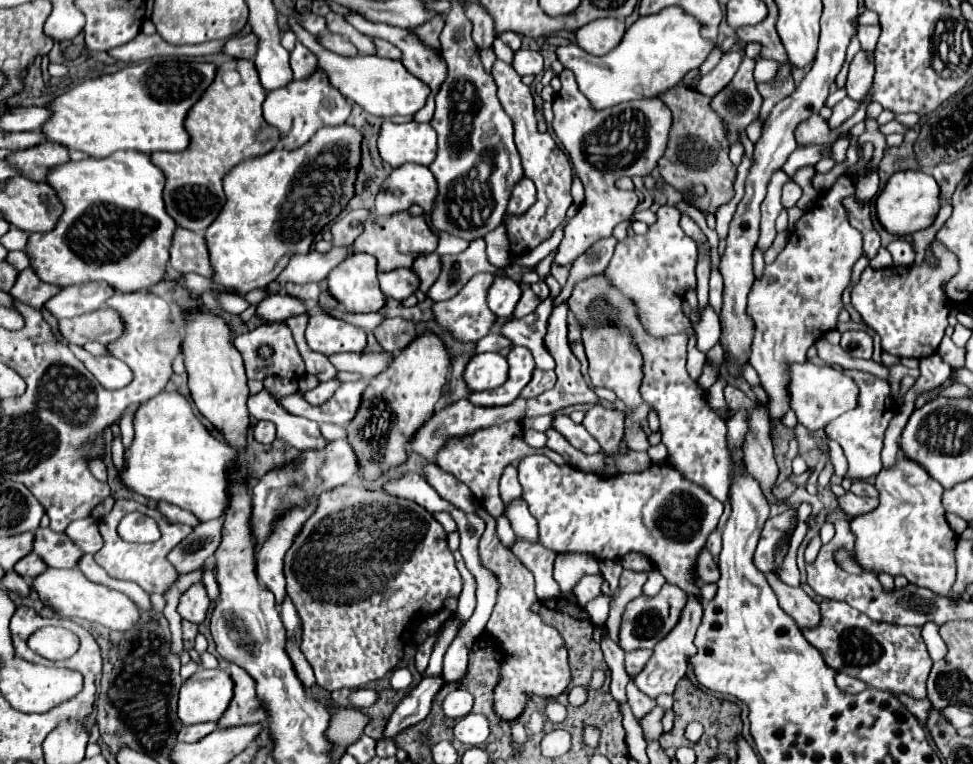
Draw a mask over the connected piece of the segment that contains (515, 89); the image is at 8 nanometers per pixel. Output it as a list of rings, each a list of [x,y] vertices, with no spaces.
[[[495,60],[491,74],[497,84],[497,96],[503,104],[503,110],[515,124],[515,144],[521,154],[521,164],[523,172],[527,178],[531,178],[537,186],[537,202],[527,210],[527,214],[515,216],[515,214],[505,214],[503,224],[507,228],[507,238],[511,244],[511,254],[521,256],[525,252],[531,252],[537,248],[541,242],[549,240],[553,230],[565,220],[567,208],[573,204],[571,198],[571,176],[573,168],[569,164],[569,158],[565,152],[555,144],[551,134],[541,134],[537,130],[537,118],[535,118],[535,106],[533,106],[533,96],[529,92],[529,86],[521,82],[521,76],[503,60]]]

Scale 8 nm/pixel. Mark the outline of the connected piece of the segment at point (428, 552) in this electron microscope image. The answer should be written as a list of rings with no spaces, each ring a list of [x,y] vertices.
[[[347,484],[337,486],[335,490],[323,492],[319,496],[319,504],[317,504],[315,512],[303,524],[301,532],[295,536],[291,548],[285,554],[285,578],[287,578],[287,594],[289,594],[291,602],[295,604],[297,614],[303,624],[301,652],[305,654],[307,662],[311,664],[311,668],[315,672],[317,686],[325,688],[327,692],[333,692],[339,688],[359,688],[373,680],[383,678],[403,658],[403,646],[407,642],[411,642],[409,632],[413,632],[425,618],[429,618],[437,610],[441,610],[445,598],[459,596],[459,592],[461,592],[461,576],[459,576],[459,570],[455,568],[455,562],[451,558],[451,550],[447,548],[445,530],[443,530],[443,526],[439,526],[439,522],[435,522],[435,518],[423,506],[419,506],[411,500],[405,500],[405,498],[391,496],[381,490],[365,490],[361,486],[347,486]]]

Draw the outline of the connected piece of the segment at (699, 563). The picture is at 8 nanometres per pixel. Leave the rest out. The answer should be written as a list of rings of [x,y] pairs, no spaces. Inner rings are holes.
[[[703,548],[695,560],[695,580],[703,582],[703,584],[719,580],[719,570],[707,548]]]

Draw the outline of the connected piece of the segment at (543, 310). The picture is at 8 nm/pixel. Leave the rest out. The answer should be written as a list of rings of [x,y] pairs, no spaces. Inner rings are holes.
[[[547,298],[539,304],[539,308],[533,314],[527,314],[523,318],[511,318],[501,328],[503,336],[507,336],[513,344],[527,346],[531,350],[531,354],[537,362],[537,368],[541,368],[541,370],[553,370],[555,368],[555,362],[543,344],[547,320],[551,314],[551,304],[553,304],[553,300]]]

